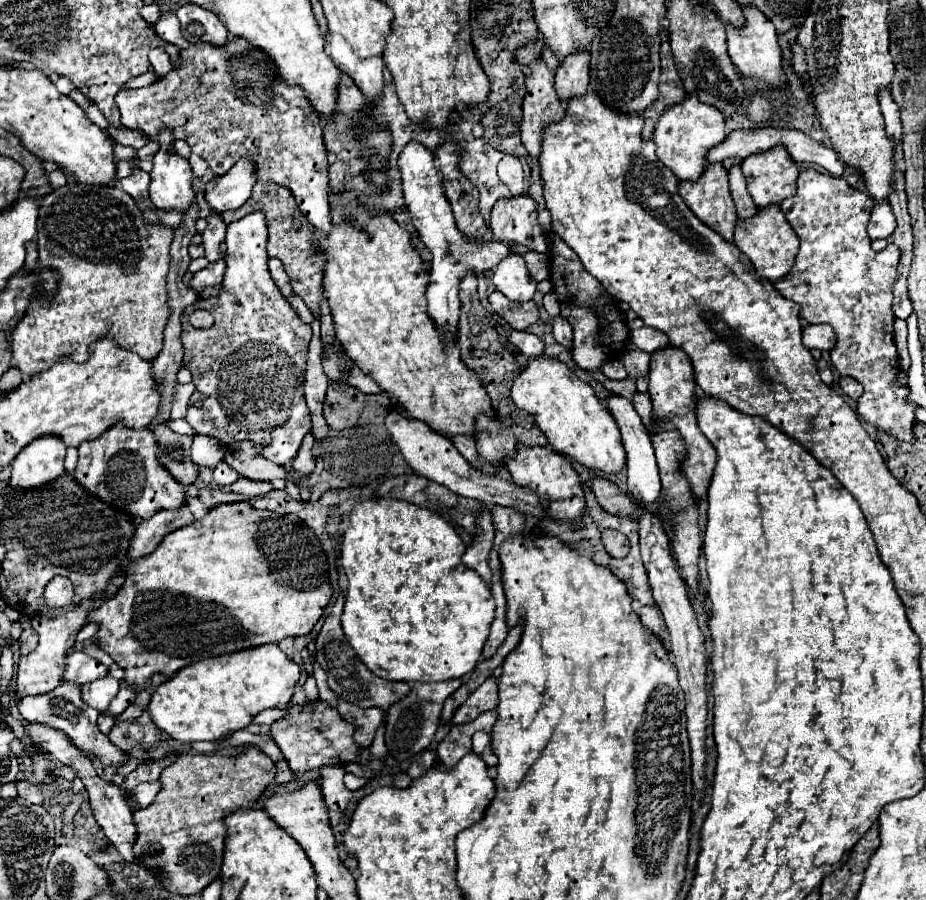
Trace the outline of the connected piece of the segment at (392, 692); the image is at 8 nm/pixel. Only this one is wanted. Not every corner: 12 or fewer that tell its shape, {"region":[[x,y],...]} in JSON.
{"region":[[339,597],[317,635],[329,687],[389,709],[411,689],[371,673],[341,629]]}

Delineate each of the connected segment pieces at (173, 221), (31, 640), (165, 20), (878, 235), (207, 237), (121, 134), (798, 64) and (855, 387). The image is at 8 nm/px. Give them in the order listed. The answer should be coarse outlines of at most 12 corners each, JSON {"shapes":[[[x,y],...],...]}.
{"shapes":[[[145,202],[161,218],[164,225],[175,230],[182,223],[183,214],[177,210],[166,212]],[[25,629],[17,639],[19,655],[29,655],[37,647],[35,629]],[[175,13],[163,15],[155,25],[161,39],[185,49]],[[875,205],[869,237],[887,239],[895,229],[891,205]],[[211,211],[201,233],[207,261],[223,257],[219,243],[227,223]],[[109,127],[107,133],[121,145],[141,149],[147,137],[127,127]],[[793,45],[793,69],[803,79],[807,63],[803,49]],[[841,377],[839,387],[851,399],[863,393],[861,383]]]}

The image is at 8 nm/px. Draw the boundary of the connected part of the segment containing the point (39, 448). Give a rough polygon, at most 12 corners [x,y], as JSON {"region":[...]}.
{"region":[[37,437],[13,461],[11,487],[65,473],[59,437]]}

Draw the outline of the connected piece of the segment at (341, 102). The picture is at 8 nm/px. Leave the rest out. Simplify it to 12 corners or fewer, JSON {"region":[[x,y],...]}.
{"region":[[341,75],[337,109],[357,113],[363,93],[349,75]]}

